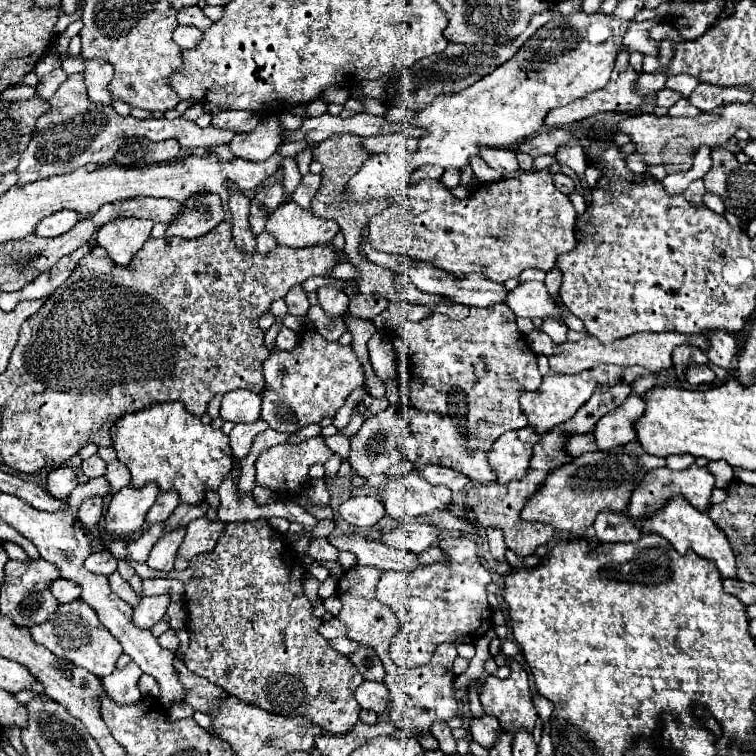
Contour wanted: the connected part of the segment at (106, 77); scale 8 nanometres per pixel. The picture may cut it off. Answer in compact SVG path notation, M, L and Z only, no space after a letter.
M98 59L86 61L84 77L86 77L86 87L88 87L88 99L92 103L112 105L112 95L108 95L108 83L112 79L110 63L104 63Z

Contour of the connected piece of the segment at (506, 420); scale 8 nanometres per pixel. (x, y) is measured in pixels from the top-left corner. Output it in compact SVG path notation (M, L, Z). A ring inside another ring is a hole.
M496 305L496 307L474 307L474 313L470 313L464 321L454 321L454 319L448 319L446 315L430 315L418 323L402 323L398 327L392 329L392 345L396 349L396 353L404 355L408 363L412 363L412 369L408 371L408 365L402 369L400 377L402 377L402 387L408 389L408 395L410 395L410 403L414 401L416 403L416 409L402 409L406 419L408 419L408 437L402 441L404 445L400 445L400 453L412 463L412 465L420 465L420 463L436 463L436 465L442 465L442 467L450 467L450 469L456 469L460 473L466 473L470 475L470 479L474 483L494 483L496 481L496 471L490 467L490 461L488 461L488 451L492 449L492 443L506 431L512 431L512 429L520 429L520 427L526 427L528 425L528 419L526 419L526 413L520 409L520 395L524 391L532 391L536 387L540 387L542 383L542 375L538 371L538 365L536 365L536 353L530 349L526 337L518 331L516 327L516 315L512 313L512 309L508 305Z

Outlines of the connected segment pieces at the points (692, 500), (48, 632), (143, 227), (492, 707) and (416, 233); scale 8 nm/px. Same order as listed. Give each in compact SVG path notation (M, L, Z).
M690 465L684 471L670 471L670 469L652 469L646 473L644 481L634 489L630 503L628 503L628 517L634 523L646 521L648 515L658 513L660 509L664 509L664 503L668 503L668 499L674 499L676 495L682 495L690 505L694 505L700 511L708 511L710 509L710 495L714 489L714 477L708 473L706 467L696 467Z
M76 599L68 605L60 605L58 611L46 623L42 623L40 627L32 627L32 637L38 645L44 645L60 659L84 667L86 671L90 671L100 679L114 671L116 659L122 655L118 639L100 623L96 611L82 599Z
M118 219L98 229L96 241L118 267L128 267L150 237L152 225L150 219Z
M510 661L510 669L512 671L510 671L508 679L498 679L494 675L488 675L480 683L480 701L482 701L484 713L496 717L506 733L518 733L520 729L532 733L532 729L538 721L538 713L536 713L536 707L532 703L532 691L528 685L528 675L518 661Z
M546 167L534 173L522 173L500 183L482 183L480 189L470 193L468 199L456 199L442 181L420 181L408 191L410 207L388 207L368 221L368 239L374 249L384 253L410 255L420 261L430 261L454 277L466 277L470 273L482 273L484 277L504 283L516 279L526 269L550 271L556 257L570 253L576 247L574 225L576 211L572 201L560 193L554 185L554 173Z

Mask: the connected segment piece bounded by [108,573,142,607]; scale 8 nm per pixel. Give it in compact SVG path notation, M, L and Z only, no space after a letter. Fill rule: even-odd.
M112 573L112 575L108 577L108 581L110 581L112 591L114 591L120 599L124 599L126 603L130 603L130 607L138 607L138 603L140 603L142 597L138 597L138 593L136 593L118 573Z

